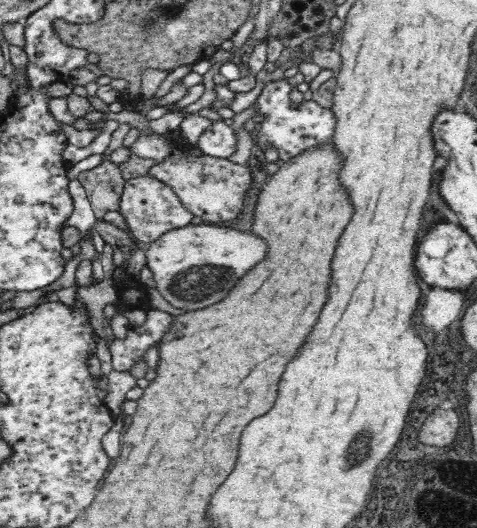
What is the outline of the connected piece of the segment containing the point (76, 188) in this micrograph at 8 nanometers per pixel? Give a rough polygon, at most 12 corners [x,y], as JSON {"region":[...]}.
{"region":[[78,178],[67,184],[73,211],[62,226],[79,229],[80,241],[95,223]]}

